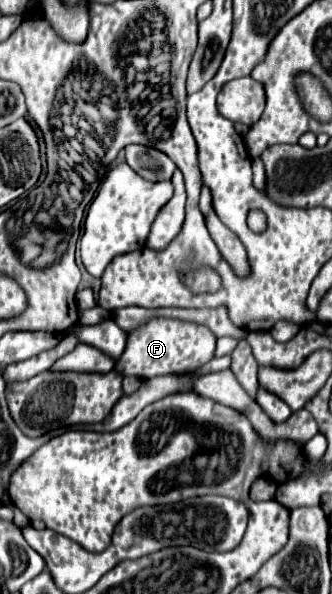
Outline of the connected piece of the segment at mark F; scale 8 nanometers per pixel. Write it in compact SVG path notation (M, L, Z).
M151 318L135 330L127 332L127 342L123 354L115 360L115 368L121 376L151 378L175 372L177 368L199 370L215 356L215 334L201 324L171 320L171 318Z

